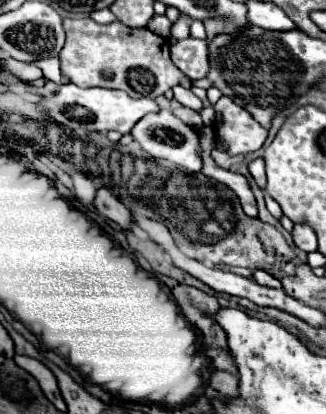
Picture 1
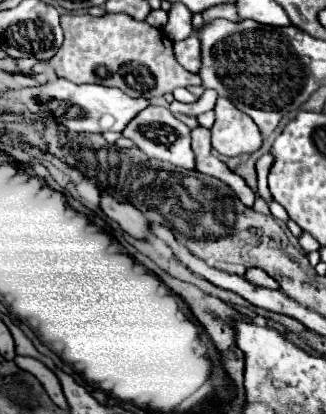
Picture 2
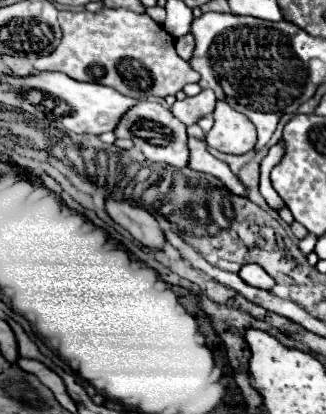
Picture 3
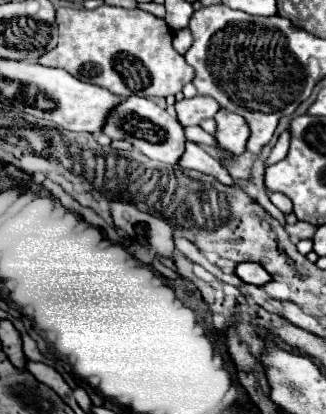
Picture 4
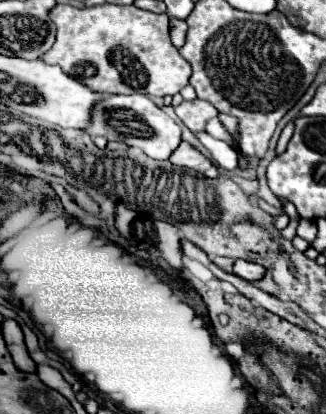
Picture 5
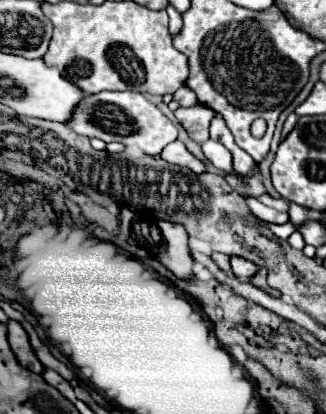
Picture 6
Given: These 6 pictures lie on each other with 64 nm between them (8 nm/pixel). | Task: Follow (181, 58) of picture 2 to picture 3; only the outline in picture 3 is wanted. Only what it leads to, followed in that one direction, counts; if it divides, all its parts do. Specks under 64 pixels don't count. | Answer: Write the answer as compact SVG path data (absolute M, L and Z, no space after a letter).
M186 34L186 36L180 36L174 40L174 46L176 46L176 52L180 58L188 60L192 56L192 50L194 50L194 36L192 34Z

